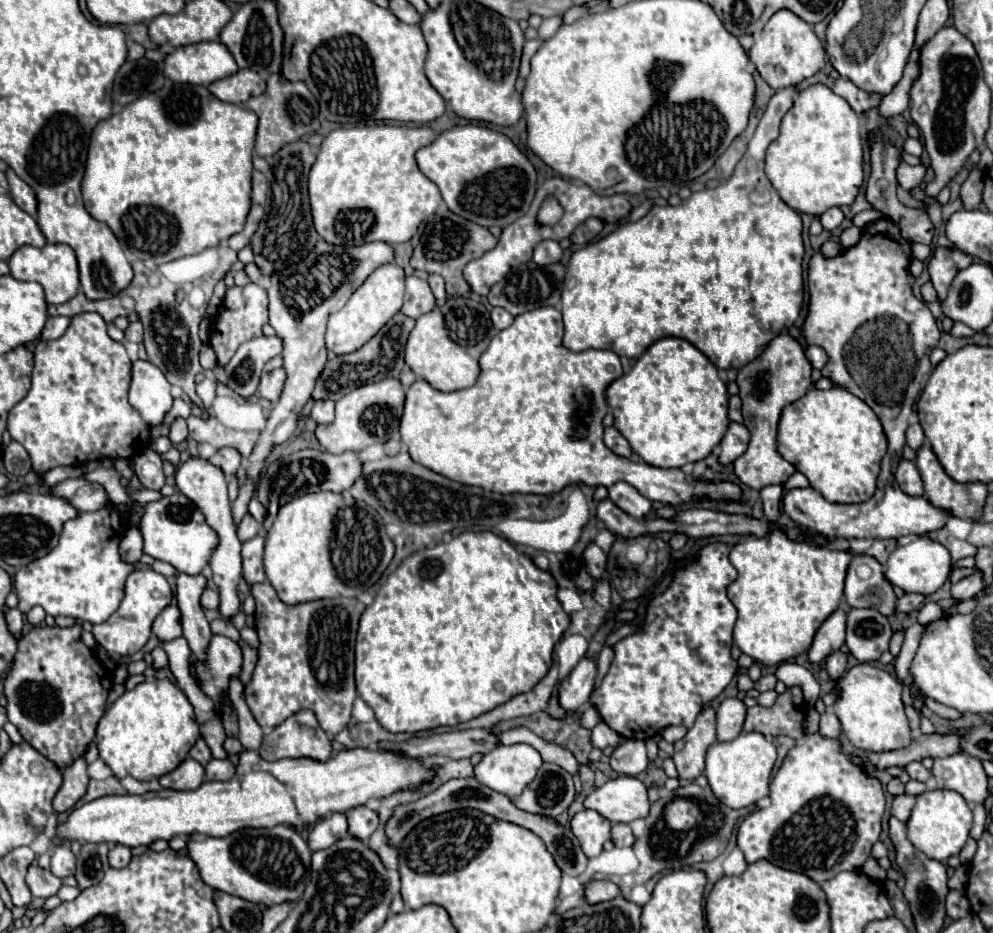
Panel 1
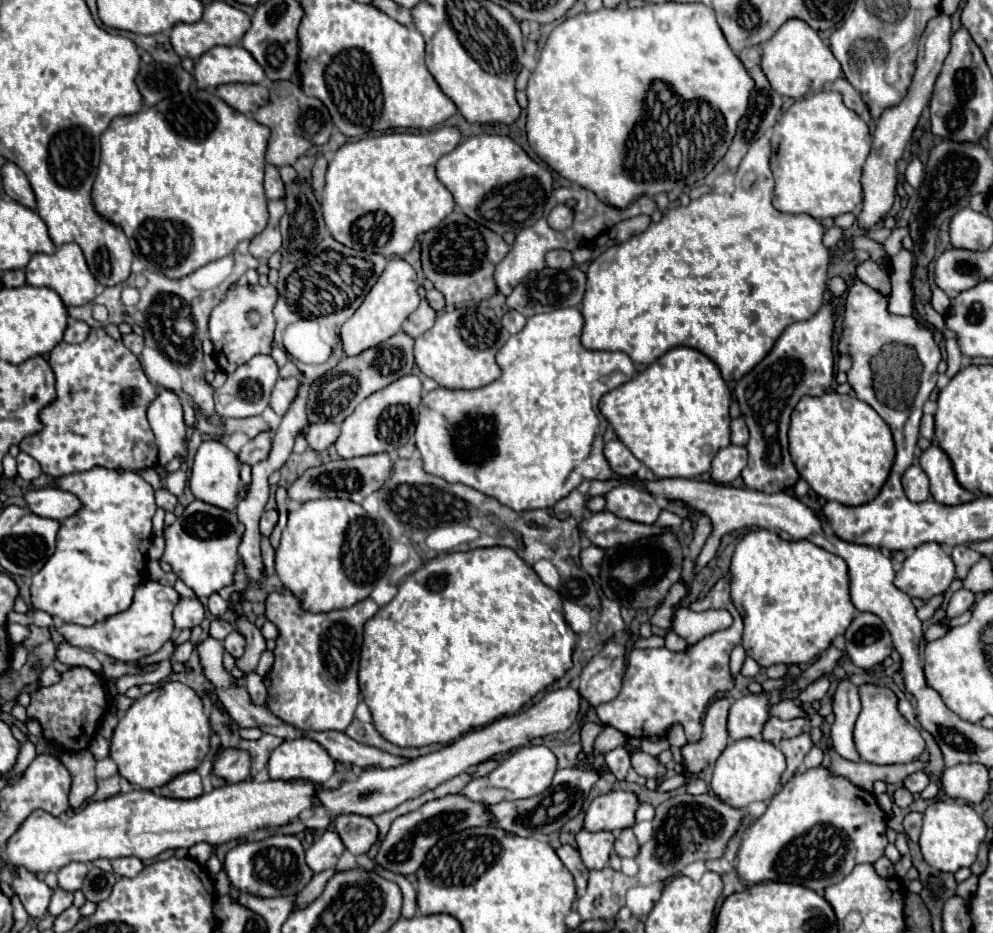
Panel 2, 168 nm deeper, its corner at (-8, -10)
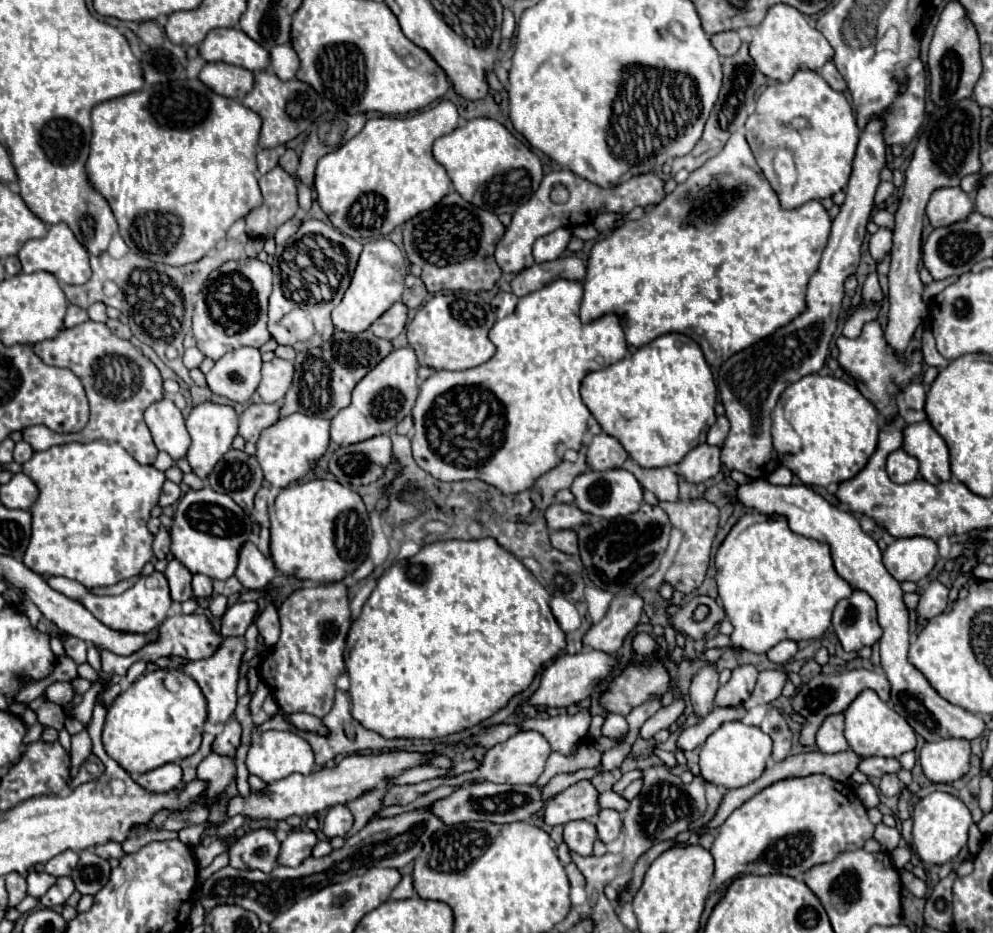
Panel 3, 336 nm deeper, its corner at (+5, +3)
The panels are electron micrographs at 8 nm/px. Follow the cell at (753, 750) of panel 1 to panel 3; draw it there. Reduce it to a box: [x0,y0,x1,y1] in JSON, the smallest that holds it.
[699,720,771,788]

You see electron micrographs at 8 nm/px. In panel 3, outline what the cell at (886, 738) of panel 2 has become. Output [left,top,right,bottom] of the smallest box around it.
[845,690,915,758]

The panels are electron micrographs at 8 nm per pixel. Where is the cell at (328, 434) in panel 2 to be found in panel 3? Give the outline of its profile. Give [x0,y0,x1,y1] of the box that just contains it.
[255,414,329,488]

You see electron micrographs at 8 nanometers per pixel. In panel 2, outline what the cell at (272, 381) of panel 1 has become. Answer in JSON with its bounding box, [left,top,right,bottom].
[270,377,300,417]

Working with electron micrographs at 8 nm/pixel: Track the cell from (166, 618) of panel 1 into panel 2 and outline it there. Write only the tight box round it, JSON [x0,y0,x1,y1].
[174,597,204,629]

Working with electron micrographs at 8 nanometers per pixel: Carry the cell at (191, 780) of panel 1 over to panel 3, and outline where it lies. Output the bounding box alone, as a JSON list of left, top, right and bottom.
[137,762,183,792]

